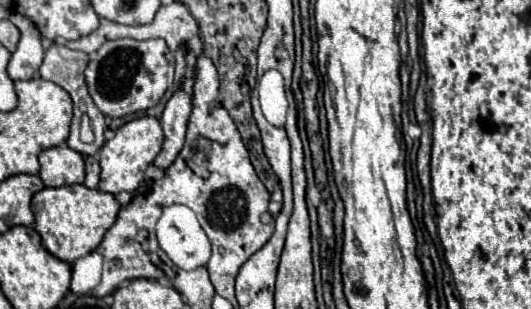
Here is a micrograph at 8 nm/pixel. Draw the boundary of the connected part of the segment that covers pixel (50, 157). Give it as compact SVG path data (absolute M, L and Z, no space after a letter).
M54 146L40 154L40 178L44 186L66 186L84 182L84 158L68 146Z

